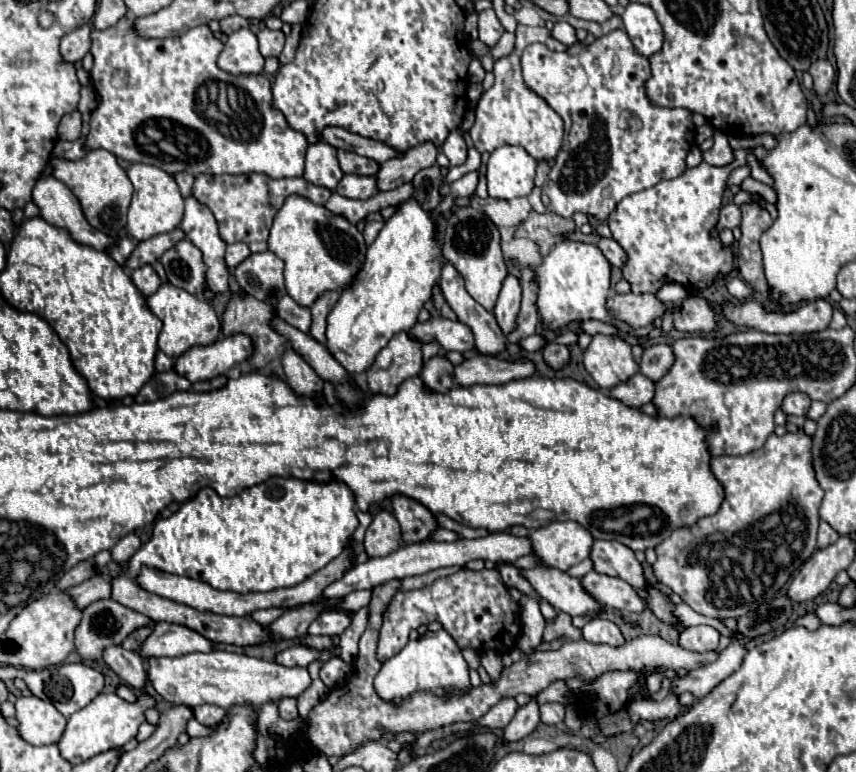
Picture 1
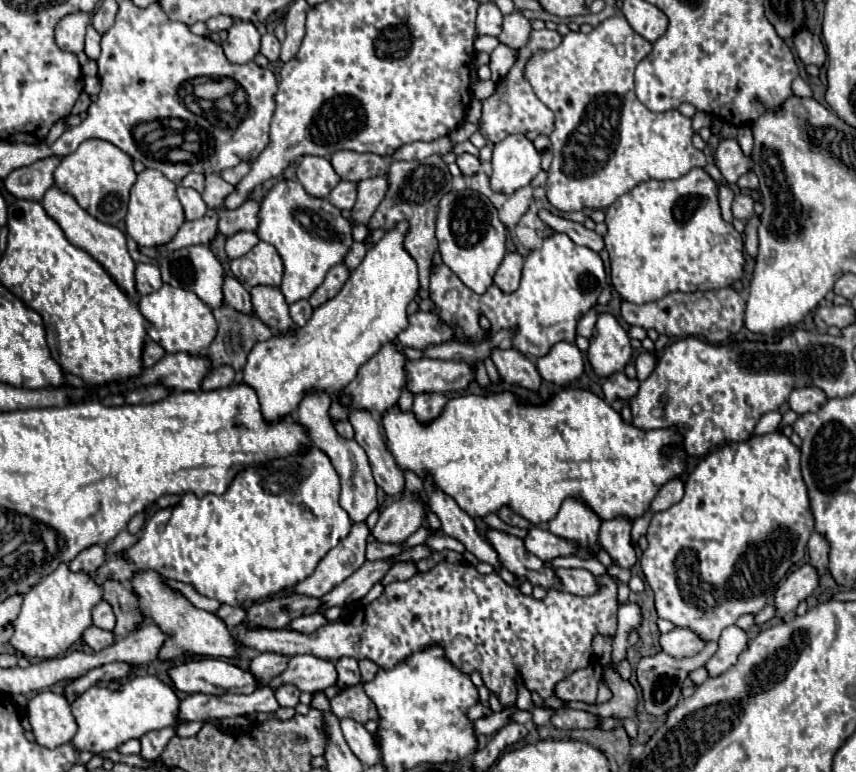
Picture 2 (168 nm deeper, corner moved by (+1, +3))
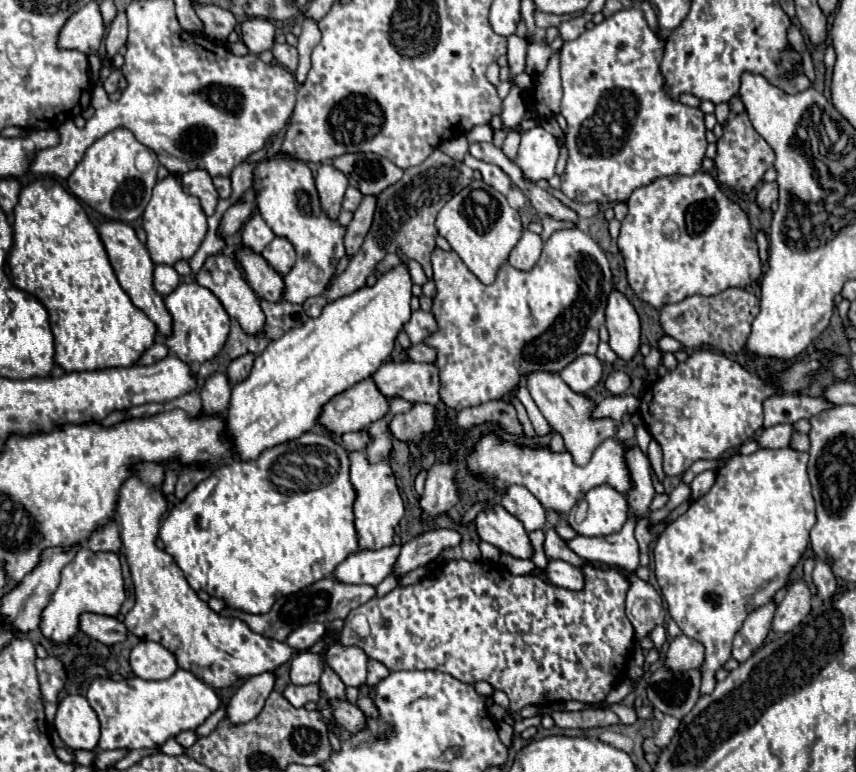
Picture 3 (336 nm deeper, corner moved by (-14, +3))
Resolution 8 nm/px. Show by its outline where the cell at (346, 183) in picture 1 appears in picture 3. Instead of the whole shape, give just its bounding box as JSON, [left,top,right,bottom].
[342,188,364,212]

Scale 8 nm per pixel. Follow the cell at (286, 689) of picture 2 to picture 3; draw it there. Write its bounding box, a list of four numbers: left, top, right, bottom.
[290,652,322,686]

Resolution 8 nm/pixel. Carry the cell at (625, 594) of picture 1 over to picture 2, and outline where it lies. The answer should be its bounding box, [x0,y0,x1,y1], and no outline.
[553,568,599,596]

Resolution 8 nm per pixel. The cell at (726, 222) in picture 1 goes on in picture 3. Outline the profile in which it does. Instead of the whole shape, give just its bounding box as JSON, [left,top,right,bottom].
[756,182,778,210]

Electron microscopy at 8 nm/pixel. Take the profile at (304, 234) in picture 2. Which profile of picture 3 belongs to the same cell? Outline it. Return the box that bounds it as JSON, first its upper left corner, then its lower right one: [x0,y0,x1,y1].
[254,154,346,304]

